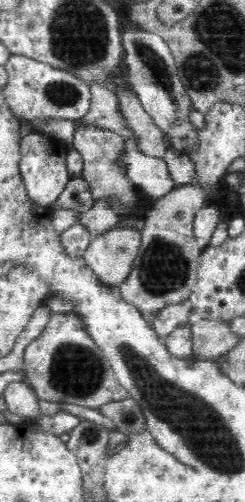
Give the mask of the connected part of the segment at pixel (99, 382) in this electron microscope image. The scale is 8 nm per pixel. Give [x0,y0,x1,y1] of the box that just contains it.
[23,313,129,409]

